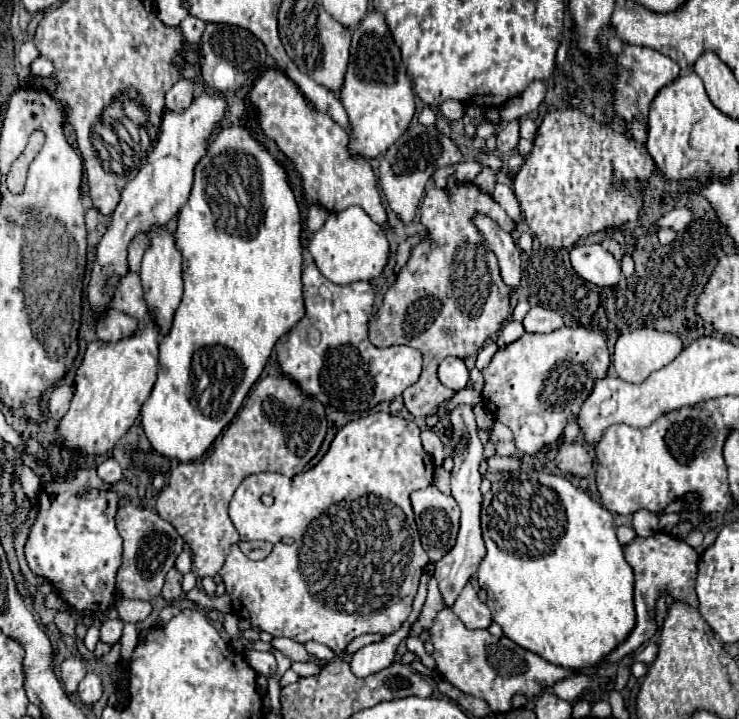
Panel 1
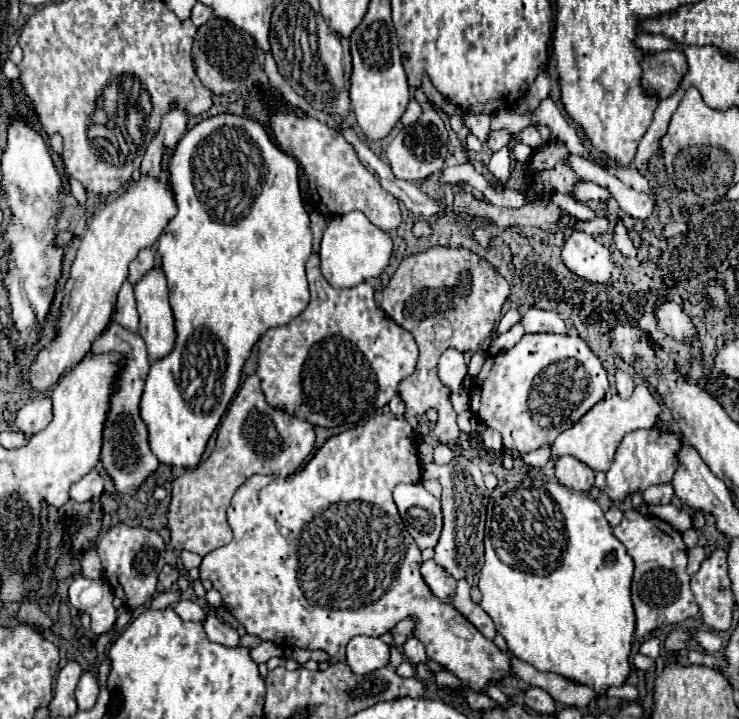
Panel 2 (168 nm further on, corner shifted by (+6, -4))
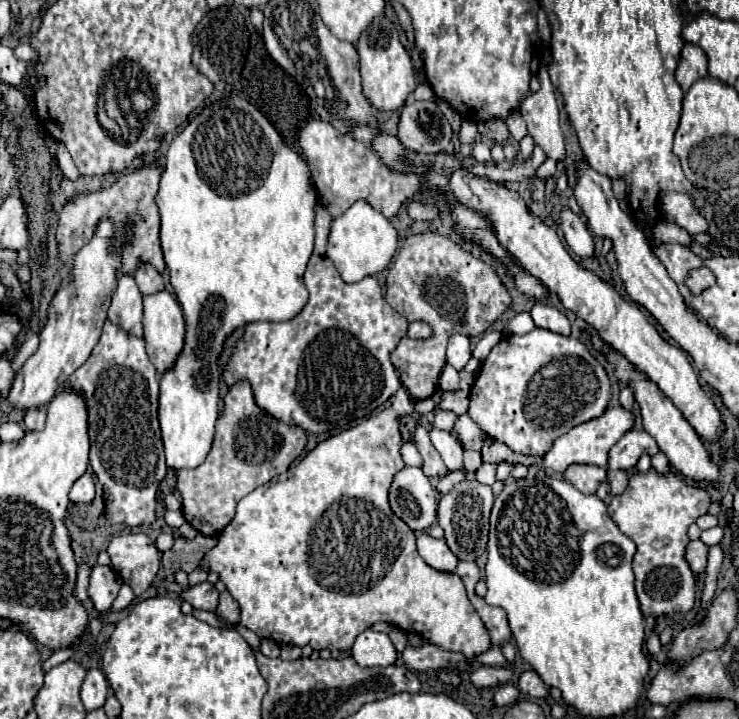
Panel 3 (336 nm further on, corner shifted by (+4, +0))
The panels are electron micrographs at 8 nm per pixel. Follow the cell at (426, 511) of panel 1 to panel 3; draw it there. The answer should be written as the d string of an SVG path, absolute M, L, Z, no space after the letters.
M403 468L389 488L393 512L415 532L425 532L437 520L437 492L421 468Z

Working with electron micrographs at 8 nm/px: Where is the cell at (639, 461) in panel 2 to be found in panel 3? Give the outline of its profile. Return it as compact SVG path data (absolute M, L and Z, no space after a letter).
M629 430L609 452L609 468L611 470L631 470L639 462L643 454L655 456L659 446L645 430Z

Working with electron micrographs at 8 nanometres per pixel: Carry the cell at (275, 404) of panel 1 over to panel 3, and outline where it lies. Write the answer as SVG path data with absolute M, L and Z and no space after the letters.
M237 380L223 398L223 416L217 420L213 448L205 462L193 470L177 472L177 490L183 500L183 516L201 534L221 534L233 520L237 502L259 484L285 472L303 452L307 432L301 426L285 424L257 406L249 380Z

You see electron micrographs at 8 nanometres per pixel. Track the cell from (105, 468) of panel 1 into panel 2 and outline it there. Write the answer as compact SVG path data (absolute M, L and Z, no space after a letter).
M91 470L69 490L69 498L75 502L93 502L99 500L103 492L103 476L99 470Z

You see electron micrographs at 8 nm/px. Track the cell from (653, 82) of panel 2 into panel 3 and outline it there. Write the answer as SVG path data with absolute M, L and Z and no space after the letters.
M685 44L679 54L679 62L677 62L677 70L675 70L677 84L681 86L683 92L687 92L695 80L705 78L705 76L707 76L705 52L699 46Z

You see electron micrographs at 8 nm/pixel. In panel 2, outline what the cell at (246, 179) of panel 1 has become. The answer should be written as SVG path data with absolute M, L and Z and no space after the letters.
M217 114L217 116L205 118L197 126L193 126L179 140L179 144L177 144L177 148L175 148L175 152L173 152L173 156L169 160L167 186L173 192L173 198L175 198L175 204L177 204L177 214L169 220L169 224L165 226L165 230L159 236L159 254L161 254L165 278L169 282L169 300L171 300L171 308L173 308L173 316L175 316L177 342L175 342L173 352L169 356L157 360L149 370L149 376L145 380L143 398L141 398L141 418L143 418L143 422L147 424L147 430L149 430L151 450L155 452L155 456L159 458L161 464L177 466L177 468L195 468L197 462L201 460L203 452L205 452L207 440L215 432L223 412L227 410L233 394L239 388L241 368L243 368L245 360L249 358L249 352L251 352L253 344L261 338L263 332L267 332L269 328L287 324L289 320L297 318L307 308L307 304L309 304L309 288L307 288L307 278L305 278L305 262L313 253L313 237L309 214L305 210L305 206L303 206L301 192L299 192L299 166L297 166L295 158L285 154L277 144L273 144L267 130L259 122L249 120L247 116Z

